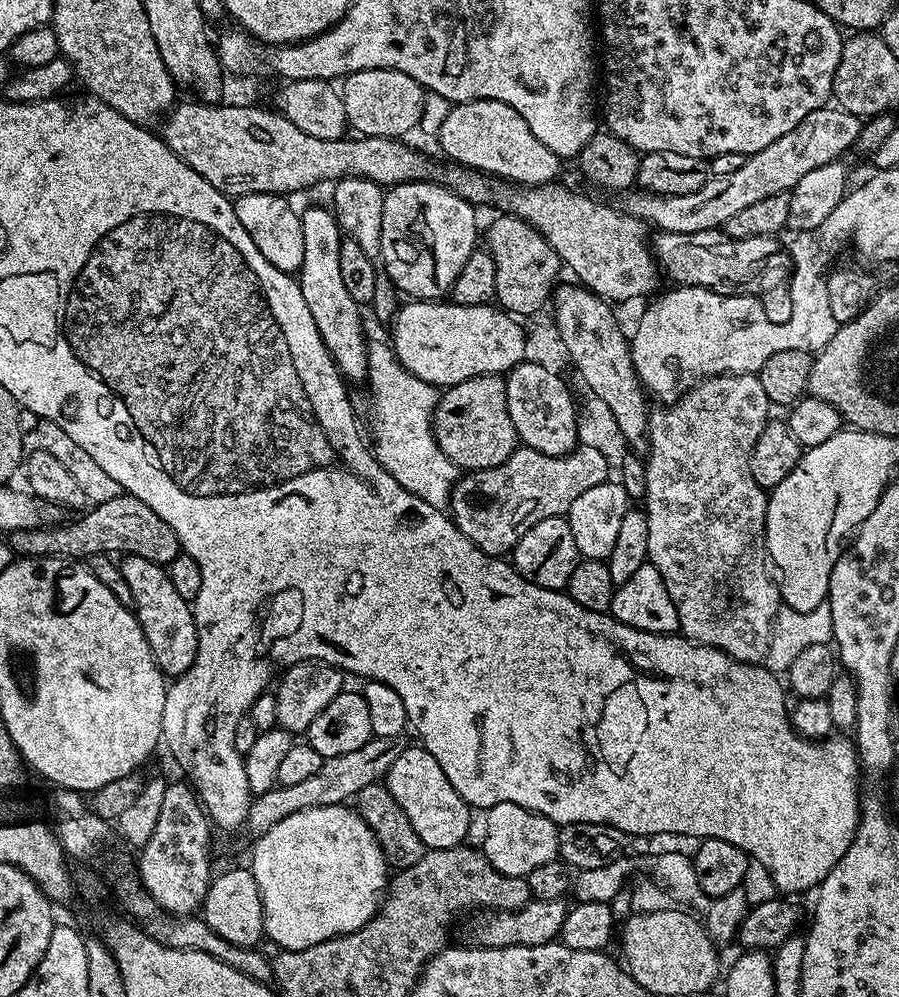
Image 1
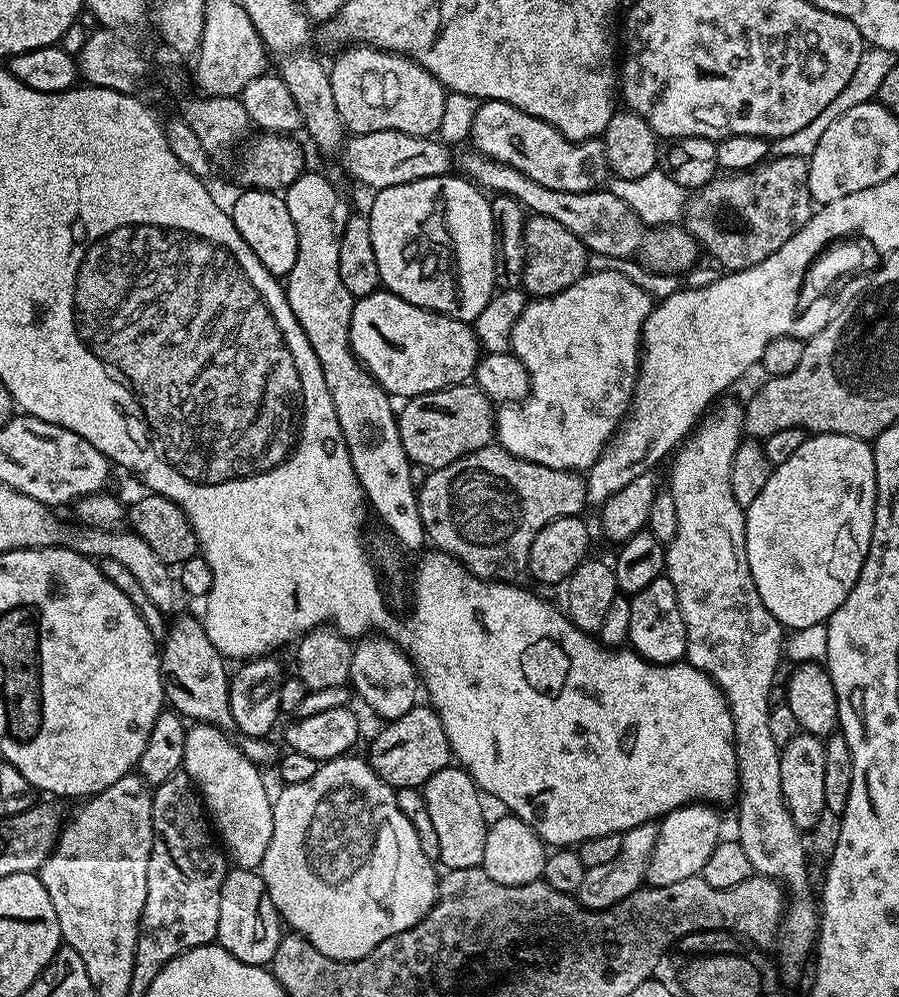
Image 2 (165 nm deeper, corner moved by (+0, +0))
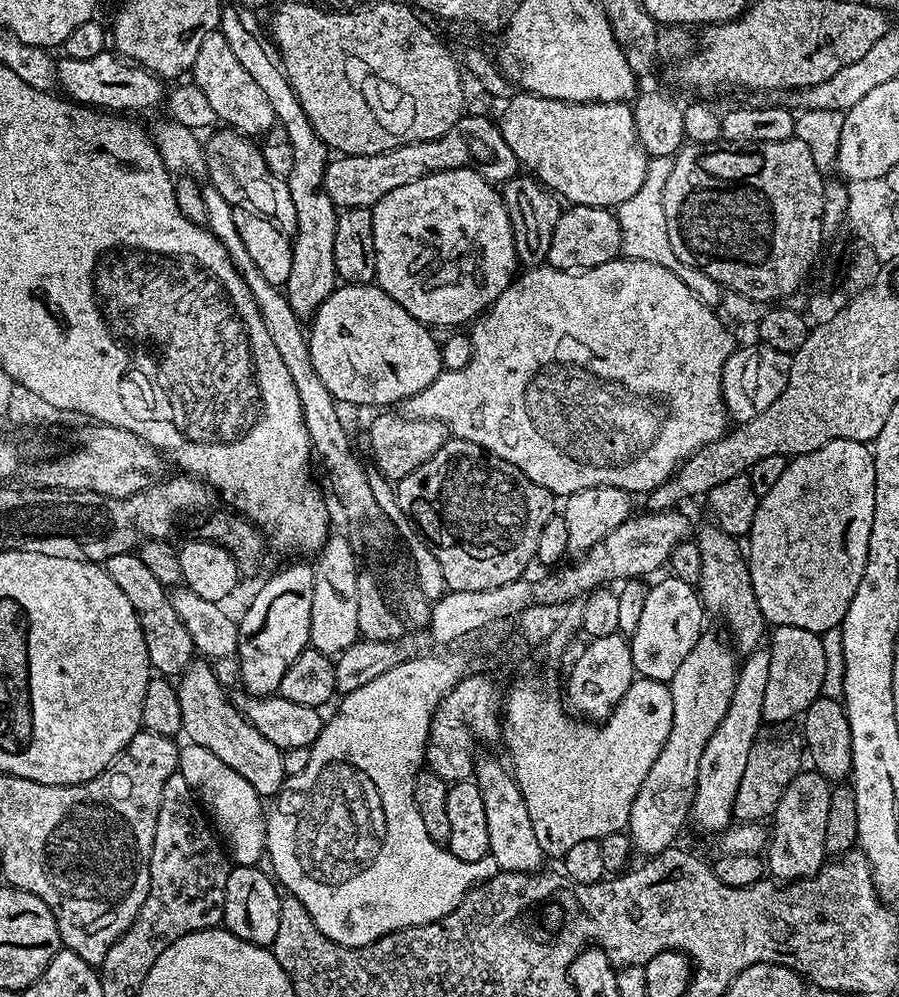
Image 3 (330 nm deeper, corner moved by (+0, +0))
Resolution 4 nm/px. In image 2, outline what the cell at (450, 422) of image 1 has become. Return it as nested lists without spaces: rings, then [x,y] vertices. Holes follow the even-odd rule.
[[[475,383],[450,384],[421,396],[403,401],[396,421],[402,438],[402,450],[417,469],[431,470],[450,466],[463,456],[489,447],[496,435],[496,412],[493,401]]]

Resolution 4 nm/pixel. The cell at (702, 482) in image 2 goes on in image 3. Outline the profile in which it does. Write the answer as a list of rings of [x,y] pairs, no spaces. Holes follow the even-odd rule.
[[[709,526],[704,528],[697,534],[696,539],[694,536],[694,545],[699,552],[701,558],[701,574],[698,581],[698,595],[700,602],[704,607],[705,613],[717,616],[726,627],[732,631],[731,643],[735,645],[737,649],[741,648],[741,653],[747,654],[762,644],[765,639],[766,621],[762,610],[758,610],[758,602],[754,598],[754,586],[750,582],[750,574],[748,573],[748,562],[745,553],[738,545],[737,537],[728,536],[721,528],[715,526]]]

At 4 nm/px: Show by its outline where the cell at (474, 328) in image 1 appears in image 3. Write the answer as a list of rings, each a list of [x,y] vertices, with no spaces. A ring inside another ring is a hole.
[[[375,283],[371,284],[344,284],[337,287],[336,291],[329,294],[326,302],[322,302],[322,306],[316,311],[315,316],[311,317],[311,330],[307,333],[307,341],[310,358],[312,359],[314,370],[322,380],[322,385],[326,386],[326,390],[330,392],[335,401],[345,400],[346,402],[354,402],[365,406],[373,406],[372,404],[384,404],[380,406],[392,406],[395,400],[411,401],[422,390],[426,390],[435,380],[438,379],[442,371],[440,362],[440,346],[441,341],[432,337],[433,329],[429,325],[424,324],[421,320],[415,320],[413,316],[402,306],[398,306],[398,302],[394,302],[394,298],[390,298],[390,294],[383,292]]]

